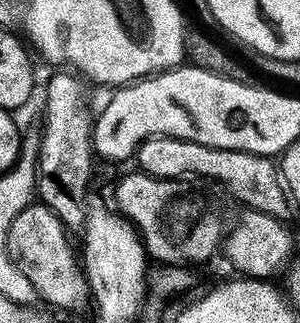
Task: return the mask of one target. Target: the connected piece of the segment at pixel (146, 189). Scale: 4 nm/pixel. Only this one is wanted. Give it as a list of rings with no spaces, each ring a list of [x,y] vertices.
[[[141,170],[126,175],[116,186],[115,205],[133,226],[140,231],[145,250],[151,259],[162,264],[180,264],[190,260],[206,260],[221,249],[228,230],[226,210],[230,196],[223,185],[209,178],[154,178]]]

